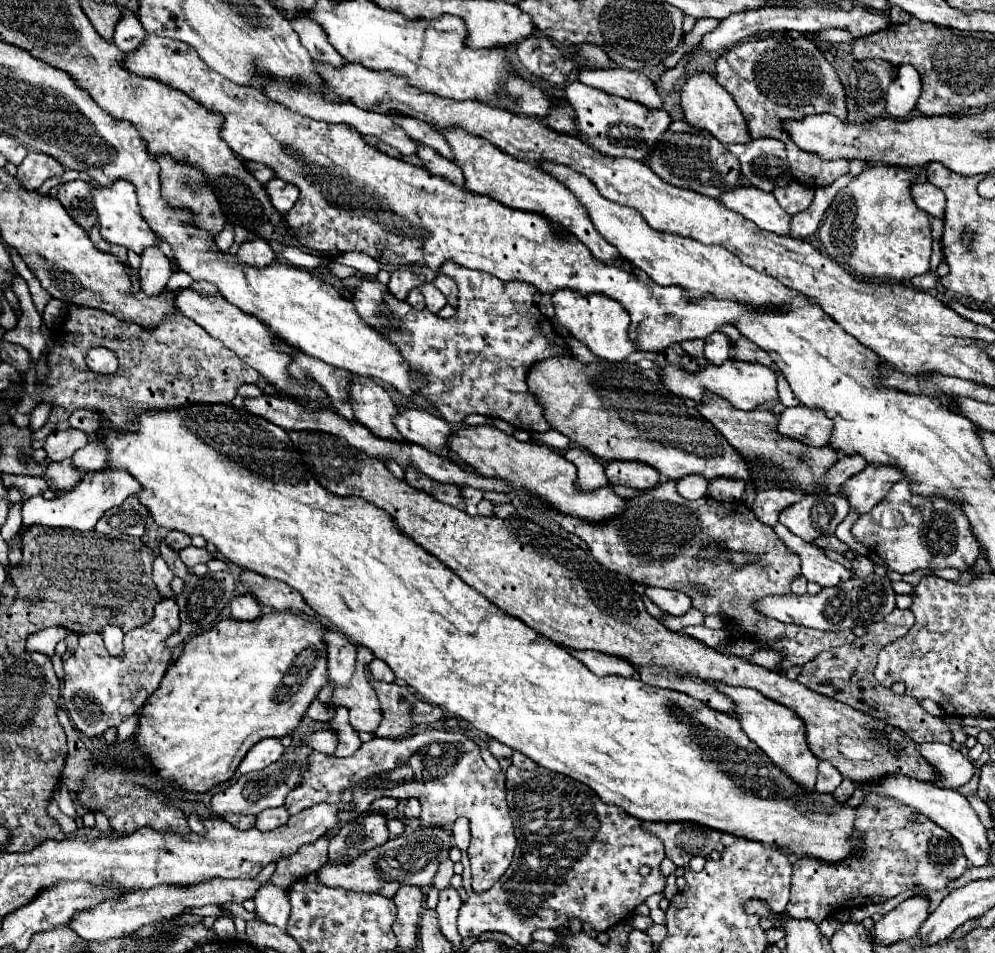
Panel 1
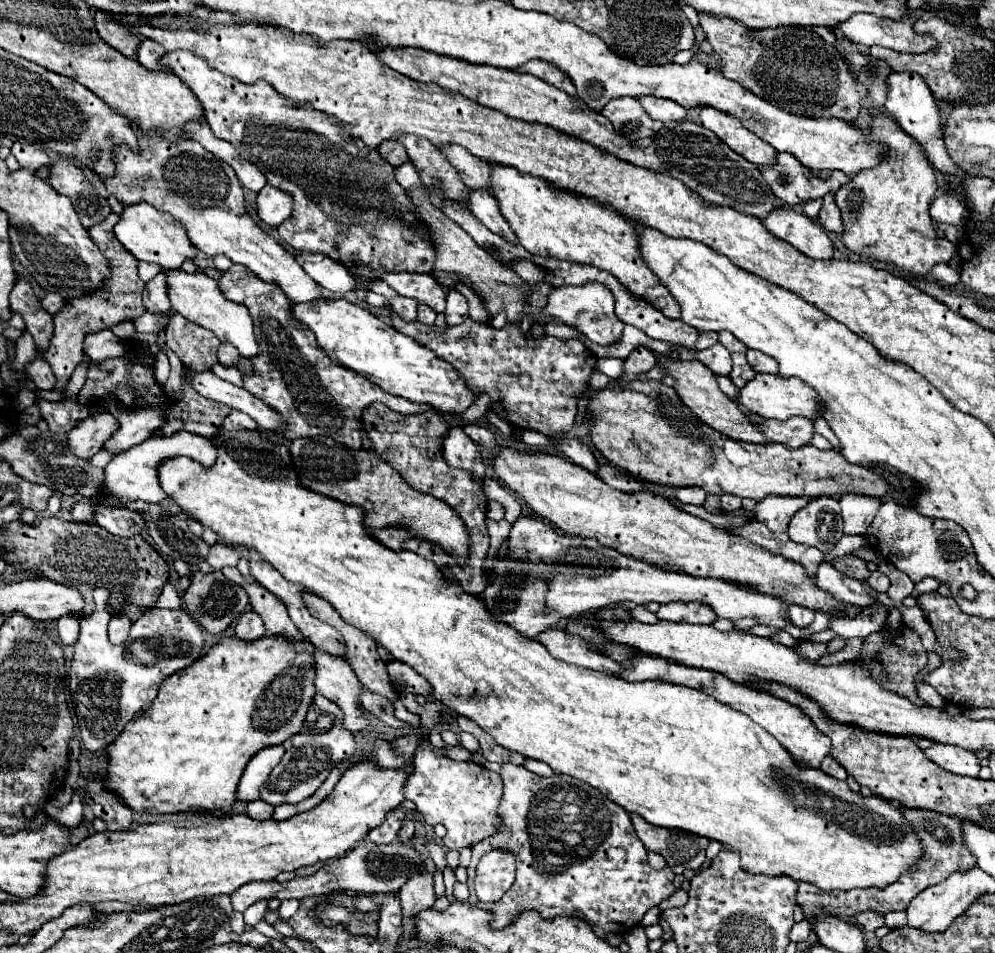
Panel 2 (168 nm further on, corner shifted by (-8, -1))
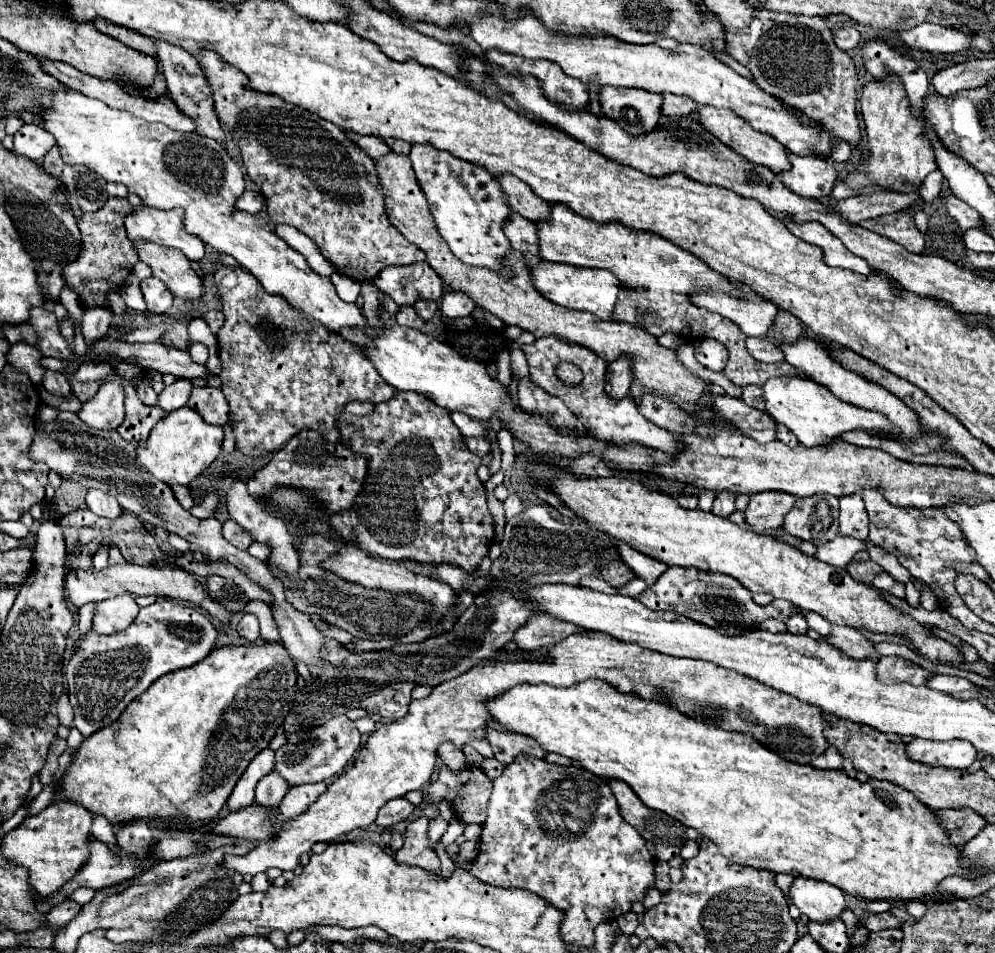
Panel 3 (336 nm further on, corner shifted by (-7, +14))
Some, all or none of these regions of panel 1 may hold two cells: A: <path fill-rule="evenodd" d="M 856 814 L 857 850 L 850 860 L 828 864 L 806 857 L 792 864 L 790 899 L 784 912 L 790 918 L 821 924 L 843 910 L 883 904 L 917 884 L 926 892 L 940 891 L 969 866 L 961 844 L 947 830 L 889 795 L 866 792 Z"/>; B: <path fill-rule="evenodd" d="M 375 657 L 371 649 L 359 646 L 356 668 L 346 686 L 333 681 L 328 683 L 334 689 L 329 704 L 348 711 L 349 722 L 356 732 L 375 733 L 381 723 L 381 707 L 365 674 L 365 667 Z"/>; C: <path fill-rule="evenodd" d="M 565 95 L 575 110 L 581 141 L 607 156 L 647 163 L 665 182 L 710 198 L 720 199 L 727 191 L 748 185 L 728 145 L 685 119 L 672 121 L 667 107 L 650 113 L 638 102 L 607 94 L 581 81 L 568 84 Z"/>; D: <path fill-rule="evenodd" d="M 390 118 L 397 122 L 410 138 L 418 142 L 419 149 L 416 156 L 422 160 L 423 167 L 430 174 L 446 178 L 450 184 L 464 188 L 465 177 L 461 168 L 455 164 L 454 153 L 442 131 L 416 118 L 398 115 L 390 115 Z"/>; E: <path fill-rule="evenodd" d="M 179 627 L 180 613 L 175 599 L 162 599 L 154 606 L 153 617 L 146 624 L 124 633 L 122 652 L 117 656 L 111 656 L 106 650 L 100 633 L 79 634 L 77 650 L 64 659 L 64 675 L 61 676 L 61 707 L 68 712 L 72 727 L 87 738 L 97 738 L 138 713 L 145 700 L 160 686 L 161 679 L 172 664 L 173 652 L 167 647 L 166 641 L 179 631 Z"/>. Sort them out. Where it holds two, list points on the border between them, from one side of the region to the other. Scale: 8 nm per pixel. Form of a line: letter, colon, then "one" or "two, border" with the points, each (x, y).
A: one
B: one
C: two, border (671, 120), (644, 157), (645, 162)
D: two, border (418, 143), (428, 145), (453, 162)
E: one

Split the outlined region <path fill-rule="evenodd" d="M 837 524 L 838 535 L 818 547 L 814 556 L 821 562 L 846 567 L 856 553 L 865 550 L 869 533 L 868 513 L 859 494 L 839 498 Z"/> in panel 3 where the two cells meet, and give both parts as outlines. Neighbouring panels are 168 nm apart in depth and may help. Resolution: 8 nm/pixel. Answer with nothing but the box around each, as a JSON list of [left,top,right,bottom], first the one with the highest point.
[[837,494,869,541],[814,533,865,567]]

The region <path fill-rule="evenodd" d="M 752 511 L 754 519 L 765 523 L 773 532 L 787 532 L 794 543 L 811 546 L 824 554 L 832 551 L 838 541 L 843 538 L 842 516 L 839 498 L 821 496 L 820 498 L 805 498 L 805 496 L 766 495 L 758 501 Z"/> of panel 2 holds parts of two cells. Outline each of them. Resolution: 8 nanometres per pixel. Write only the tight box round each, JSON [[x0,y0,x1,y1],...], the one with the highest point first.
[[752,494,812,532],[787,498,844,554]]

